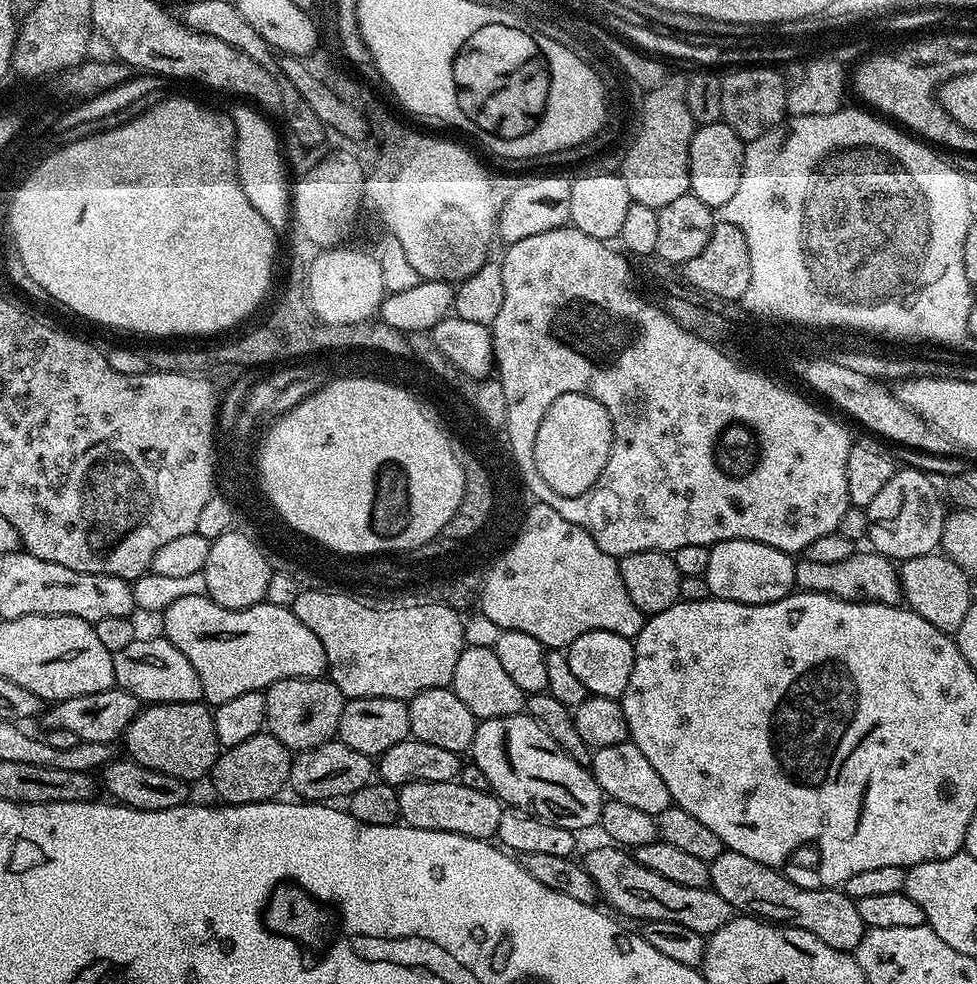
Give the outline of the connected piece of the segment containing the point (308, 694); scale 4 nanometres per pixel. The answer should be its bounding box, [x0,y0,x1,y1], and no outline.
[263,678,346,753]

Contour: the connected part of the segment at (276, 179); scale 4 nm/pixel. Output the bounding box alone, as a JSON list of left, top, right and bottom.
[230,106,290,232]

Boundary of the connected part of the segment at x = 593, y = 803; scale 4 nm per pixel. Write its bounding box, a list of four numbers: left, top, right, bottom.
[470,714,606,833]

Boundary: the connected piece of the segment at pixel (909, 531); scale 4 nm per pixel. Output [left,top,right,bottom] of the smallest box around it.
[866,467,946,562]

